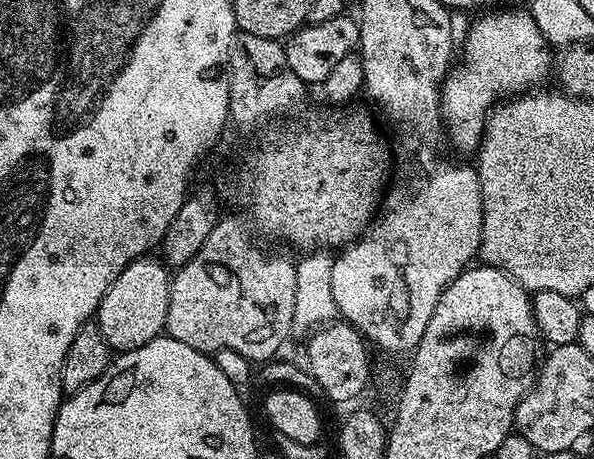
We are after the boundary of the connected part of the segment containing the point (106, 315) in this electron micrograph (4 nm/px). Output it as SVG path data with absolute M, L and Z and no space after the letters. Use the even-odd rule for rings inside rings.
M152 258L135 259L133 263L128 263L126 269L122 269L122 273L118 273L118 277L114 277L110 289L106 289L100 307L96 310L94 322L100 326L102 337L112 346L113 352L138 349L164 331L166 309L170 305L170 289L168 288L170 271L159 258L156 258L157 260Z

